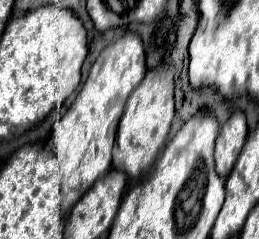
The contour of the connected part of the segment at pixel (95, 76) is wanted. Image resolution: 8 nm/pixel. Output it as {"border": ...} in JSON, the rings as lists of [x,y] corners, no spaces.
{"border":[[[127,33],[101,51],[91,67],[91,73],[75,97],[73,105],[53,127],[53,153],[63,177],[63,213],[81,199],[81,195],[111,169],[111,151],[117,137],[117,125],[131,91],[147,73],[145,49],[137,33]]]}

